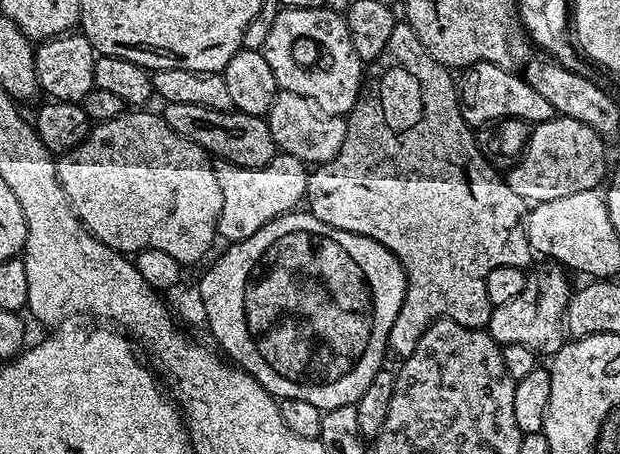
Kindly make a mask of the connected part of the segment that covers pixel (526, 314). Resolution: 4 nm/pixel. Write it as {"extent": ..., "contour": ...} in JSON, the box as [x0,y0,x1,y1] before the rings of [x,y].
{"extent":[488,263,572,355],"contour":[[[542,263],[535,273],[531,272],[526,279],[524,291],[520,291],[520,295],[516,295],[516,299],[503,305],[495,305],[490,310],[490,323],[488,332],[490,337],[498,342],[499,346],[511,345],[512,343],[520,343],[524,347],[528,347],[534,354],[553,355],[558,352],[561,345],[564,344],[564,322],[566,320],[566,308],[570,302],[572,292],[572,284],[568,278],[567,270],[557,263]]]}

